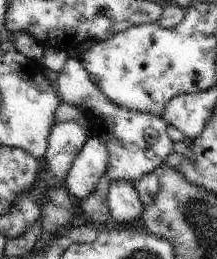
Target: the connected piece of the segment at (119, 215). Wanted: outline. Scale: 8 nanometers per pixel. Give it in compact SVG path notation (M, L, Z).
M125 180L111 183L106 204L112 224L120 227L138 224L144 212L134 183Z

